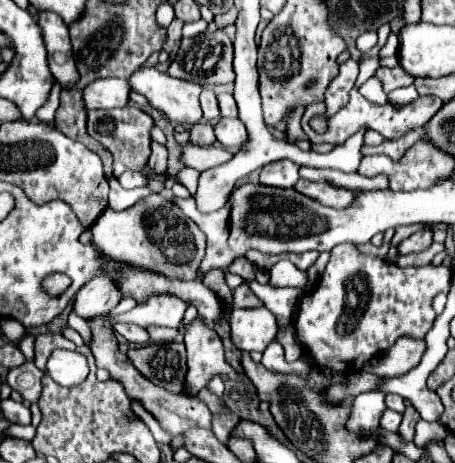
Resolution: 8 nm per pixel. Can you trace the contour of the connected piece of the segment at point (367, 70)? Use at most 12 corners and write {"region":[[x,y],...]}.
{"region":[[370,57],[360,63],[355,82],[359,89],[379,68],[380,57]]}

